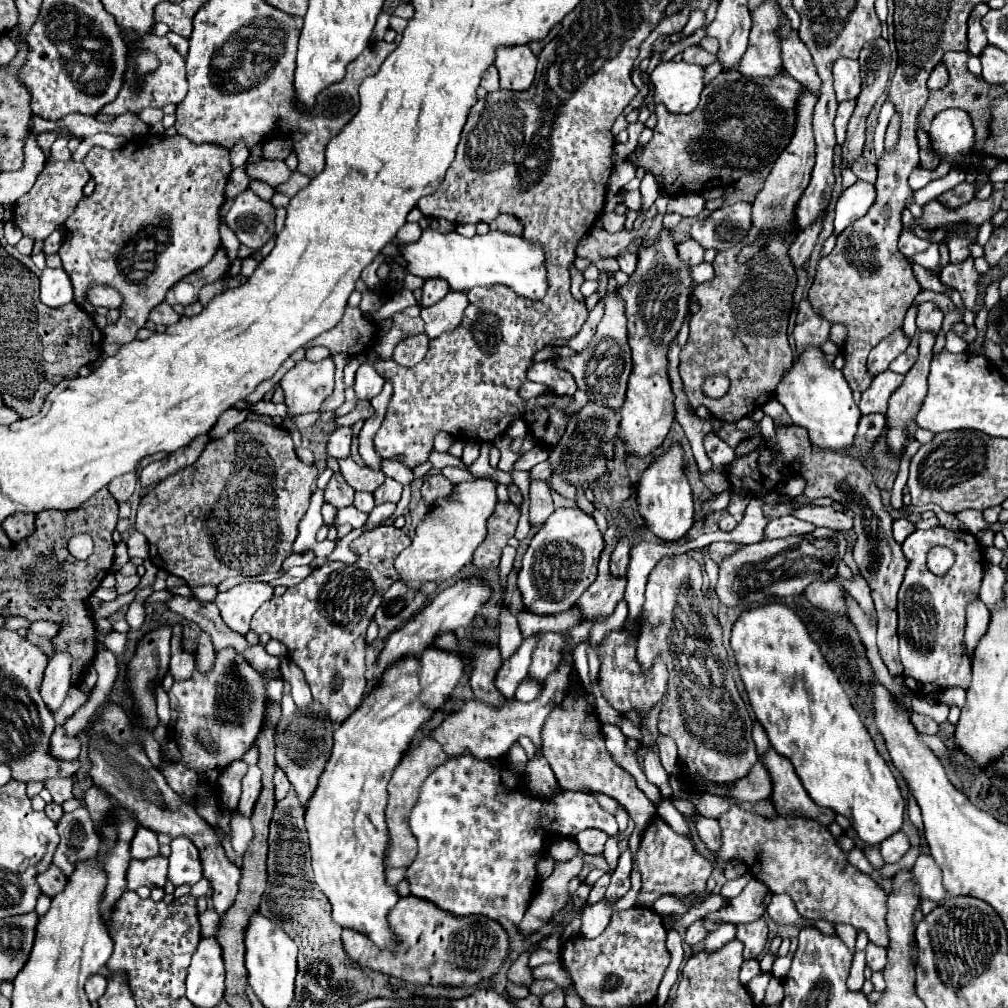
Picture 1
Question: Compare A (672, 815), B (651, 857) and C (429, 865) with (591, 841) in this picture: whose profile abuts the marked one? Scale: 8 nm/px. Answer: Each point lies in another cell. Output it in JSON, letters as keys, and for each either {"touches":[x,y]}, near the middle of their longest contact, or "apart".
{"A":"apart","B":"apart","C":{"touches":[595,828]}}

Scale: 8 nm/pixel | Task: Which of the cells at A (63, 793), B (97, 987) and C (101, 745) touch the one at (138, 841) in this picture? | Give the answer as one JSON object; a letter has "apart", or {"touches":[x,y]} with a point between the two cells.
{"A":"apart","B":"apart","C":{"touches":[148,828]}}

